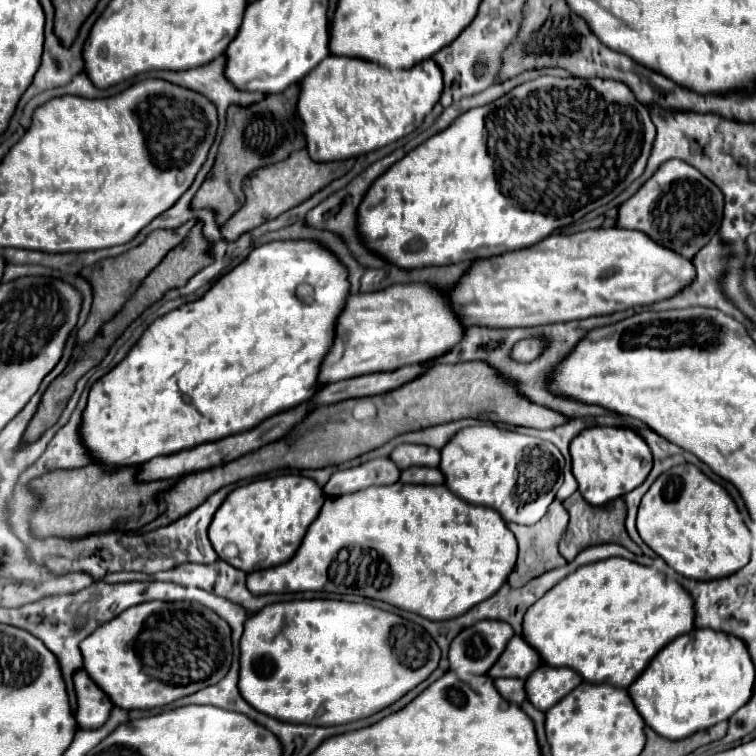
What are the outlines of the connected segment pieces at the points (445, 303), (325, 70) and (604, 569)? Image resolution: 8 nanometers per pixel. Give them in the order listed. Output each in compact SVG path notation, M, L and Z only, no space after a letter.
M396 284L372 294L354 294L346 298L346 310L338 316L334 342L330 354L322 360L318 384L326 386L358 374L430 362L458 344L464 332L446 294L434 290L430 284Z
M326 56L300 82L298 112L304 122L304 134L312 160L346 160L364 152L382 148L410 134L442 96L442 70L428 58L410 70L386 70L370 66L362 58Z
M610 558L610 560L600 560L600 562L586 564L586 566L578 568L574 574L570 574L570 576L566 576L562 582L558 582L550 592L546 592L536 604L532 604L532 606L528 608L528 612L526 612L526 616L524 616L524 632L522 632L522 636L524 636L524 640L526 640L530 646L534 646L534 648L540 652L542 660L544 660L546 664L550 664L550 666L556 666L556 668L558 668L558 666L572 668L572 670L576 670L586 682L596 682L596 684L600 684L600 682L610 682L610 684L614 684L614 686L618 686L618 688L628 688L628 686L646 670L646 666L650 664L650 660L652 660L668 642L672 642L674 638L678 638L678 636L682 636L682 634L688 634L690 630L694 630L694 600L690 598L690 594L688 594L676 580L668 578L666 574L662 576L658 570L652 570L652 568L648 568L648 566L630 562L630 560L626 560L626 558Z

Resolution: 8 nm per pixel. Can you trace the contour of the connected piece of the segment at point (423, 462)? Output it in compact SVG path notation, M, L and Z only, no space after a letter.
M400 444L392 450L390 458L396 462L400 470L406 470L410 466L432 466L436 468L440 464L440 452L430 446L422 444Z

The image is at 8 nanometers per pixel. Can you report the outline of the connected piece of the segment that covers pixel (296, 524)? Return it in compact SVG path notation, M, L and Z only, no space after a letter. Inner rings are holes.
M278 476L256 480L246 486L238 486L228 494L222 506L216 510L216 516L210 522L208 538L216 554L230 562L230 566L250 574L256 570L266 570L278 564L288 562L298 550L308 526L316 520L324 504L322 488L304 476ZM234 544L238 548L236 558L228 558L224 548Z

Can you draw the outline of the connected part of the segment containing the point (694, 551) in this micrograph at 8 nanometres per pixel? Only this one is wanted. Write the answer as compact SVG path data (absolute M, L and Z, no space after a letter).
M694 464L672 466L656 478L638 510L640 538L678 574L714 580L738 572L750 560L750 530L730 494Z

